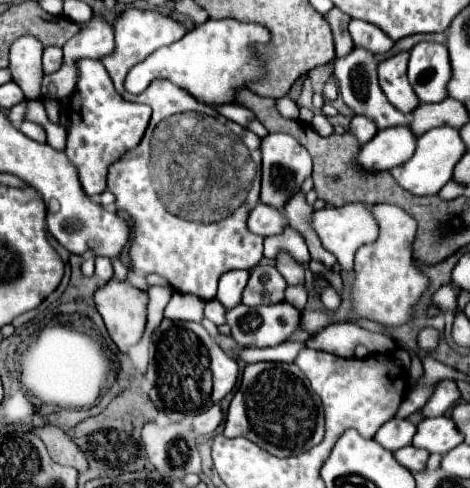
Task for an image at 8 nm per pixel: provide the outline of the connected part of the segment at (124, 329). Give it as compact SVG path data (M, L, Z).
M110 279L104 287L100 287L94 295L94 301L96 301L96 307L108 327L108 333L112 337L112 341L118 345L118 349L122 353L128 353L128 349L132 345L136 345L140 341L140 337L144 335L144 329L146 329L146 305L148 305L148 293L130 285L130 283L124 283L124 281L116 281L116 279Z

